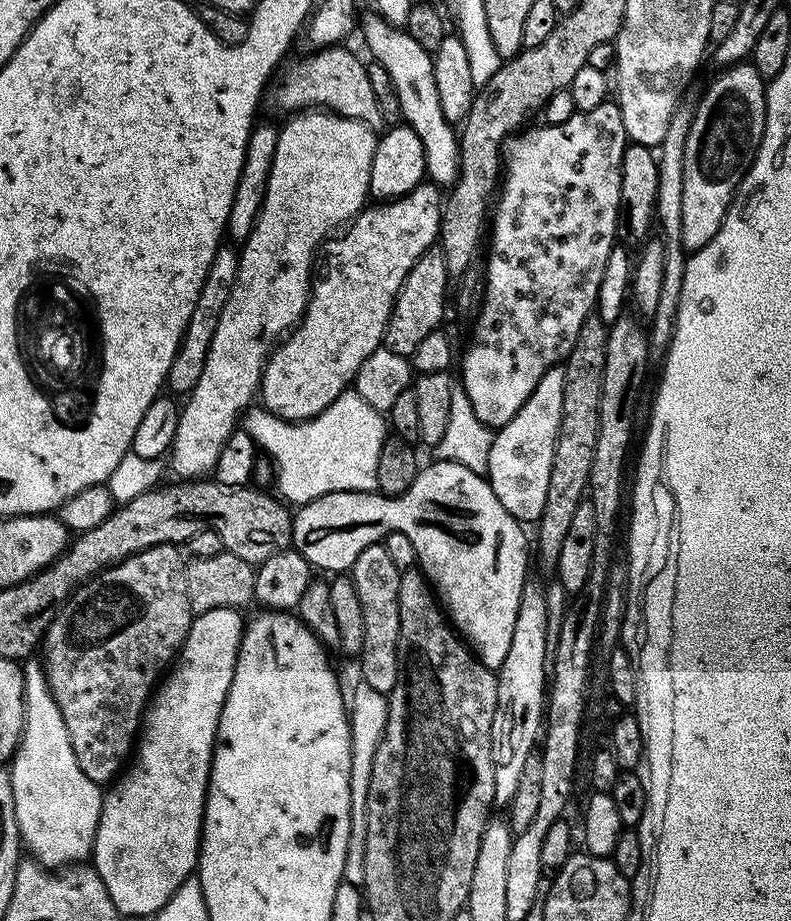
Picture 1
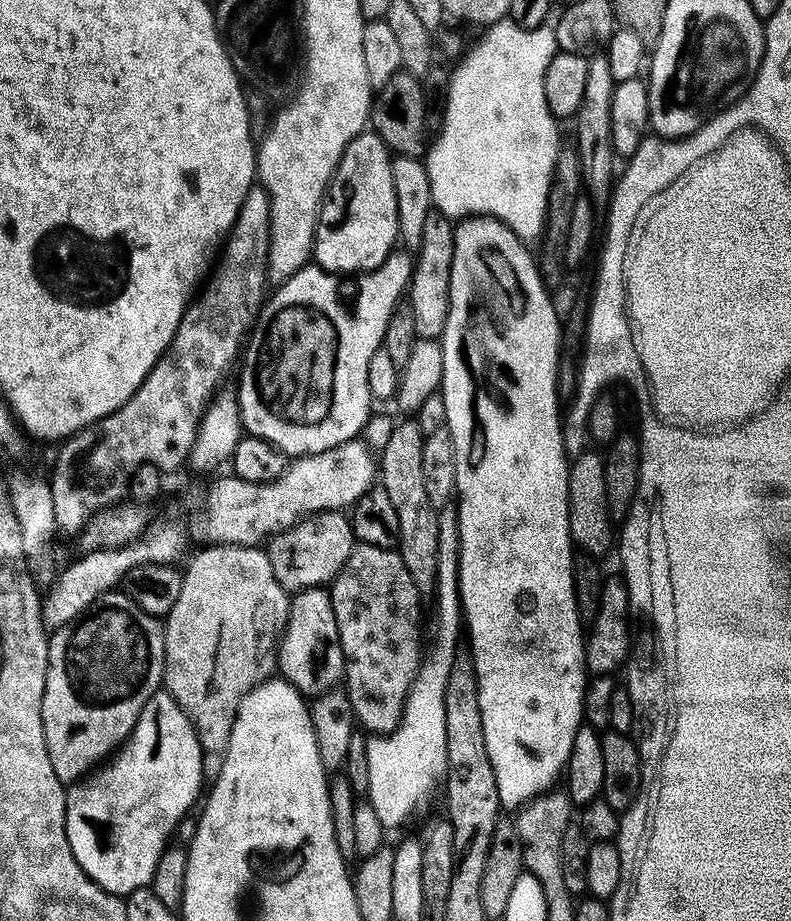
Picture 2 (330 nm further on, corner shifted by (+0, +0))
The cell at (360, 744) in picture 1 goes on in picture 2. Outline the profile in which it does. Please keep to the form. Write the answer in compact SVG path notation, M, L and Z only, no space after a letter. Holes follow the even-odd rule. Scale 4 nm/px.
M445 506L438 512L438 574L436 575L436 621L432 624L432 641L427 641L426 655L421 659L420 672L410 686L402 718L394 731L386 736L373 735L368 743L369 788L366 793L367 803L374 806L378 822L386 830L392 830L404 824L428 799L432 791L437 791L445 775L446 762L446 682L450 682L450 669L458 651L458 640L462 638L462 613L460 611L460 521L455 507Z

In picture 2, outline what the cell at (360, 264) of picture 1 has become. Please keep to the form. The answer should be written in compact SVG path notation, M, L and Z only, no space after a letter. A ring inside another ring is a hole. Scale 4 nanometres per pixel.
M393 250L373 272L361 272L355 278L341 278L339 275L327 272L315 262L309 262L303 268L298 269L289 280L275 289L276 293L269 295L263 301L262 307L255 313L254 323L246 337L246 343L242 348L240 364L240 385L234 388L236 400L240 404L240 422L243 431L250 436L257 436L266 442L270 442L276 448L280 448L289 457L309 456L322 450L330 450L347 440L357 439L365 431L365 425L370 417L368 407L374 404L370 394L370 386L366 382L366 370L370 367L370 357L374 350L378 350L384 342L386 334L386 322L390 322L390 314L396 305L401 303L405 295L408 282L412 278L414 256L408 250Z

